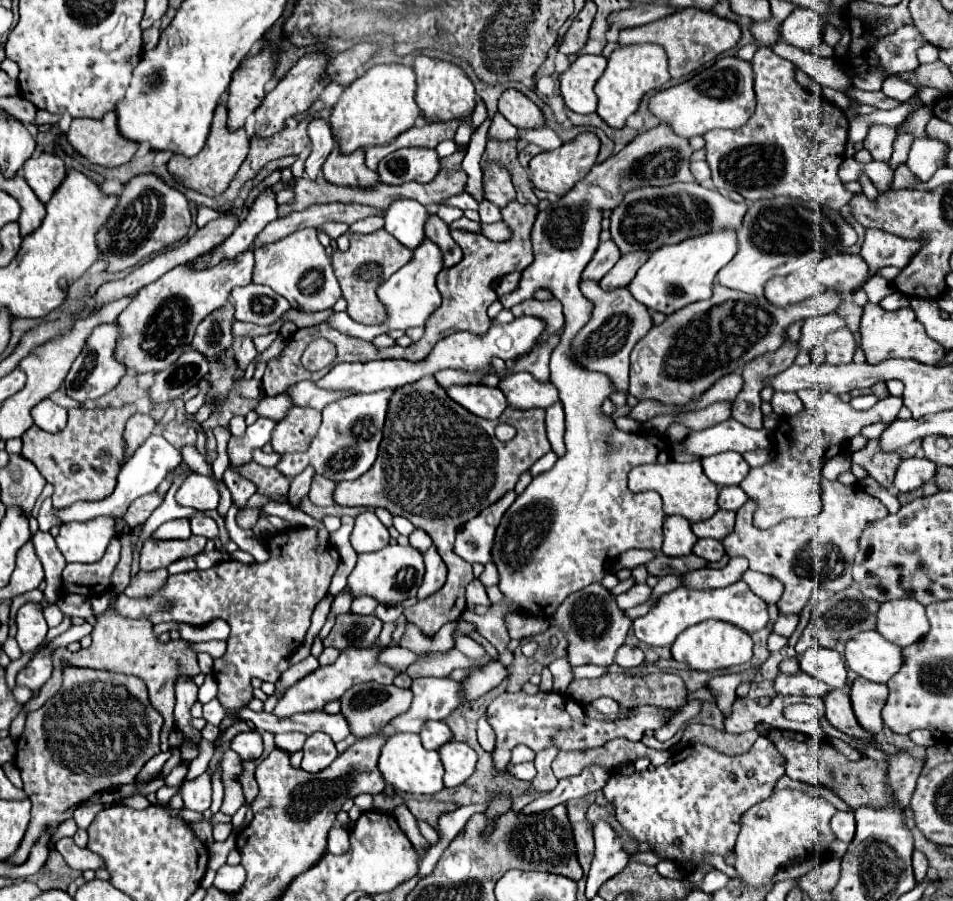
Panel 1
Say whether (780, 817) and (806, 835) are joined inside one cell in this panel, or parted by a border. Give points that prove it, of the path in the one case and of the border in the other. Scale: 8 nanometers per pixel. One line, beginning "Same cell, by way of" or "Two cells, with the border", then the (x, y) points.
Same cell, by way of (797, 818)

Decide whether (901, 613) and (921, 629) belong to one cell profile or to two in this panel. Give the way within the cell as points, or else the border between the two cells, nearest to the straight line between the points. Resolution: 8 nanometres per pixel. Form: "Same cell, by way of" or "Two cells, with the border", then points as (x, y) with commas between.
Same cell, by way of (907, 626)

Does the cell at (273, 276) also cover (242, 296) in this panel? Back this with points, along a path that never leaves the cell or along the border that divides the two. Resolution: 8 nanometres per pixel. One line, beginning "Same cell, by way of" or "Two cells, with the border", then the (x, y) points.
Two cells, with the border (253, 282), (271, 287), (275, 293), (279, 293), (280, 296), (287, 299), (288, 304), (291, 304), (293, 310)

